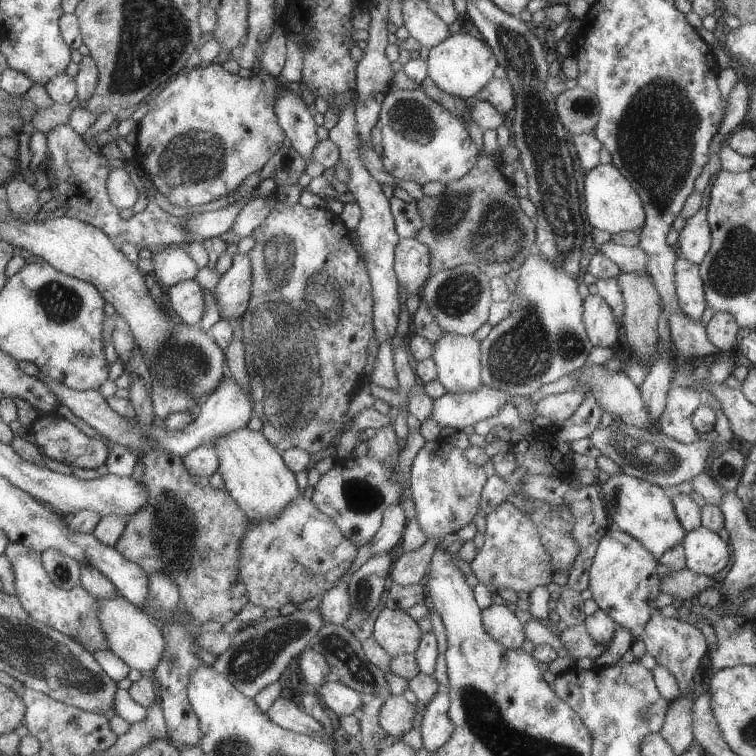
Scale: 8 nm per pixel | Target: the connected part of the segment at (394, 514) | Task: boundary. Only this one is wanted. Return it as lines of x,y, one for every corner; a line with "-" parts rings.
399,503
387,506
383,511
379,528
370,540
370,554
376,555
383,551
393,550
393,546
399,542
405,530
407,520

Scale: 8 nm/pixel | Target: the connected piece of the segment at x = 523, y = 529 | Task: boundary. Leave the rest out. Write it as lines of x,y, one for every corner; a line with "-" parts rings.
505,501
486,516
483,546
476,550
476,555
470,562
470,568
478,583
493,586
495,590
509,588
515,592
527,593
535,586
549,584
554,574
549,554
541,546
537,528
525,511

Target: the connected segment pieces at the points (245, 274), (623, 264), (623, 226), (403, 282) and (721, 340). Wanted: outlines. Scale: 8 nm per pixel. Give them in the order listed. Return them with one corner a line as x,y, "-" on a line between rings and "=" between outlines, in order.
238,252
232,256
231,265
215,286
216,307
221,319
240,318
250,299
252,269
247,255
=
607,241
598,251
612,260
623,274
647,272
647,257
638,246
624,247
=
611,163
599,164
585,173
583,204
587,225
609,232
609,234
621,231
637,231
644,222
643,204
641,204
637,192
=
400,238
393,250
393,272
406,296
417,294
429,276
428,247
416,238
=
715,311
704,327
709,342
719,351
735,350
736,334
740,327
728,312

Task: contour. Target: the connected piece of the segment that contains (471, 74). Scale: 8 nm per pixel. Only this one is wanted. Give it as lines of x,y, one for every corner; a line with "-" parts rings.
457,32
429,49
426,70
427,76
437,88
465,100
475,97
475,94
493,78
493,70
497,64
491,48
485,41
465,32

